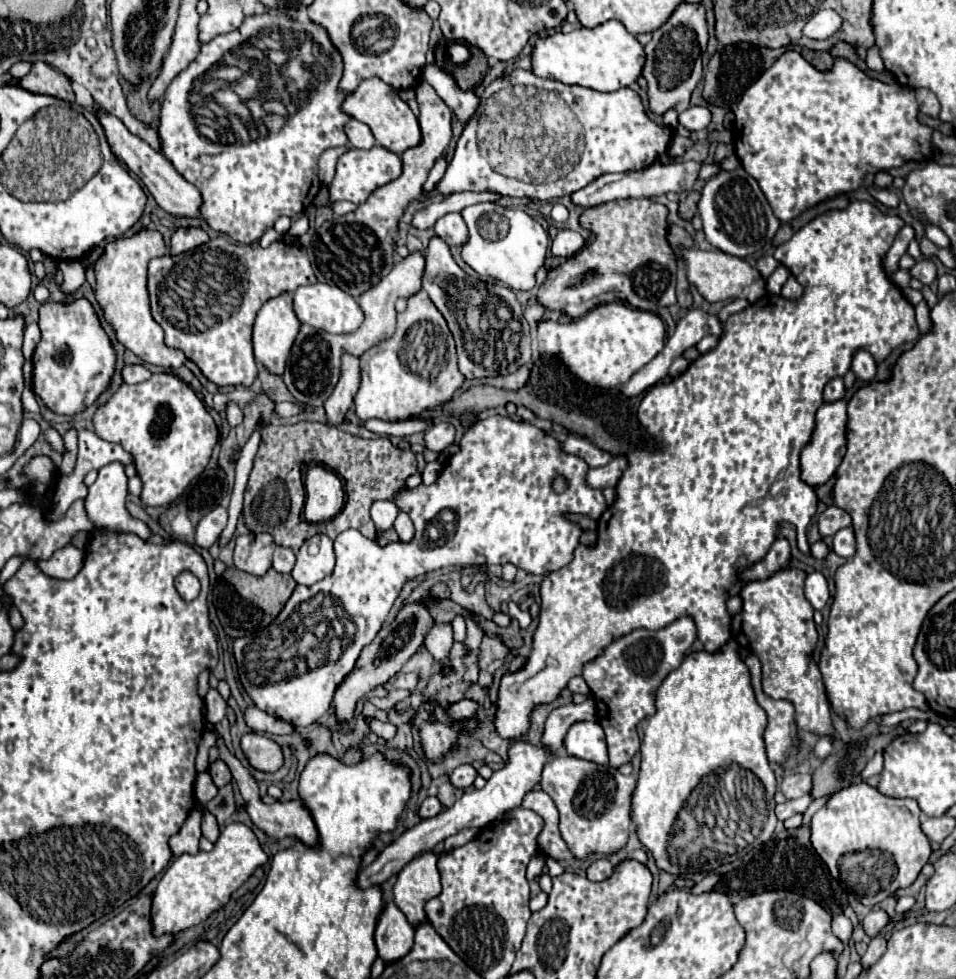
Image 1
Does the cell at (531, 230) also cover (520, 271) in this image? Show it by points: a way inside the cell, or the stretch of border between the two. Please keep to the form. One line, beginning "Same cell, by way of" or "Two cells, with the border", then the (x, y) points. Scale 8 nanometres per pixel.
Same cell, by way of (520, 251)

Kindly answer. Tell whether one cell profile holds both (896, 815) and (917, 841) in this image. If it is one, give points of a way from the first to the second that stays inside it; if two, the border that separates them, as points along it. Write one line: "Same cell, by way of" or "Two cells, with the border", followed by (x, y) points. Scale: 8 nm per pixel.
Same cell, by way of (907, 829)

